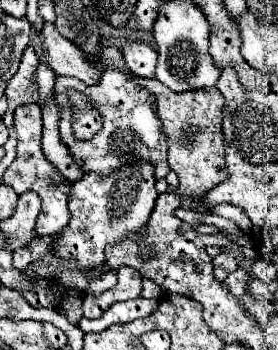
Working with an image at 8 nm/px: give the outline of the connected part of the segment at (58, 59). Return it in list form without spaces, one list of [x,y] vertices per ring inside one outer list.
[[[44,23],[40,31],[32,29],[30,45],[56,75],[76,77],[86,85],[96,83],[96,65],[86,63],[86,55],[74,43],[64,39],[52,23]]]

